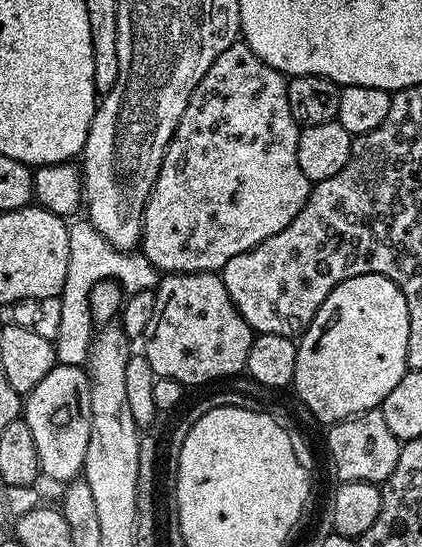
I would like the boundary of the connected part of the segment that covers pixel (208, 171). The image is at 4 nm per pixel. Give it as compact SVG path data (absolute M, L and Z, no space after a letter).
M243 41L232 43L227 49L223 49L223 53L219 53L219 57L215 57L211 69L207 69L207 73L203 73L203 81L199 81L199 85L195 85L195 89L191 93L191 101L187 101L187 109L183 109L181 120L177 126L178 132L186 131L185 143L174 142L165 150L157 180L152 193L149 194L149 200L141 218L139 251L140 254L145 255L151 265L157 267L159 272L171 275L186 275L196 271L220 272L221 268L227 265L227 261L231 261L231 257L239 257L239 253L247 253L251 249L255 249L255 245L267 241L267 237L275 237L275 233L287 229L287 225L291 225L291 221L295 221L299 209L303 209L303 205L307 201L311 184L307 177L303 177L303 169L299 169L299 157L297 156L299 125L291 117L291 105L287 105L288 84L289 79L286 76L282 75L280 71L276 71L271 65L264 63Z

